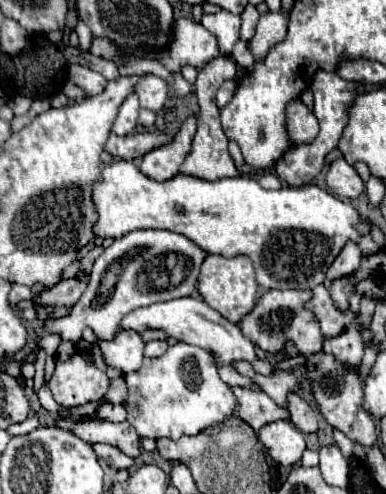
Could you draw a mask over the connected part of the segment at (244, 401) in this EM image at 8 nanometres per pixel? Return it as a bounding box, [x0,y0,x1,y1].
[232,388,290,432]

